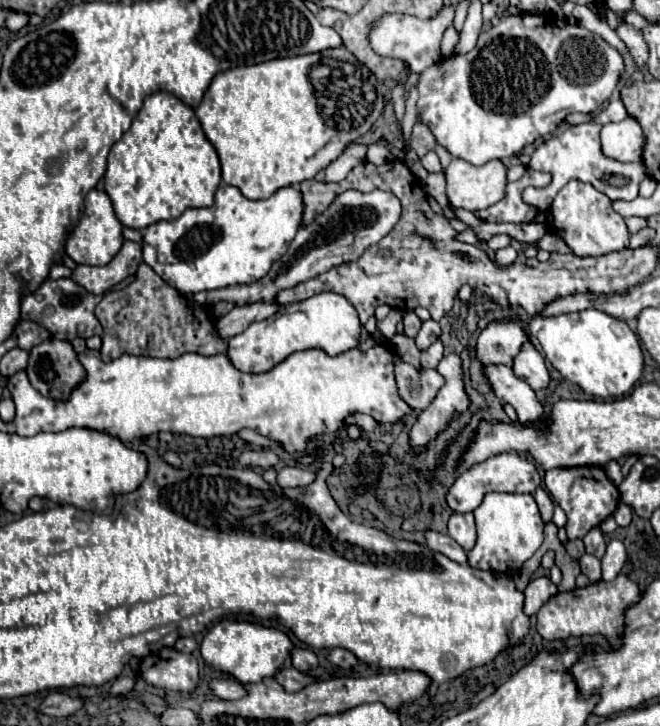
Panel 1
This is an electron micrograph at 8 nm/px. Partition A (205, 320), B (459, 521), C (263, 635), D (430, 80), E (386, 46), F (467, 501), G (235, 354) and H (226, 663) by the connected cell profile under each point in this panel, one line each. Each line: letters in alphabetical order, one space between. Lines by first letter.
A
B
C H
D
E
F
G

